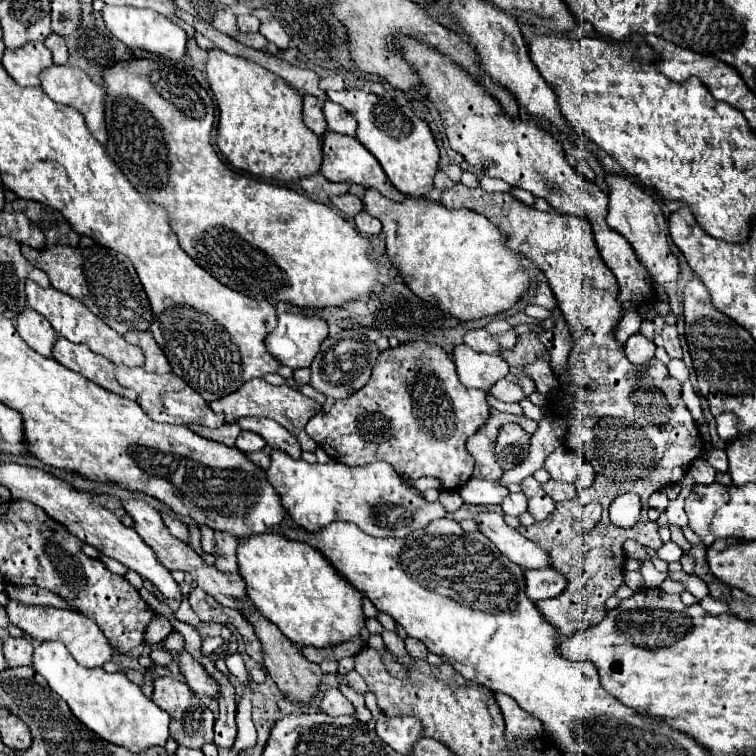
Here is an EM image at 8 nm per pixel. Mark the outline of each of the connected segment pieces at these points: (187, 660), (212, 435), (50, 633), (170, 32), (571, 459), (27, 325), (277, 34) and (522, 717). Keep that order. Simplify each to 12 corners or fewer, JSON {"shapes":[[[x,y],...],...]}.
{"shapes":[[[186,651],[178,665],[194,693],[218,699],[220,685]],[[236,423],[218,429],[192,425],[194,433],[234,447],[242,431]],[[8,601],[10,623],[36,641],[62,641],[84,667],[112,647],[72,609]],[[104,5],[128,47],[182,59],[186,33],[152,9]],[[560,445],[544,461],[552,479],[576,485],[582,457]],[[34,309],[16,319],[20,337],[42,357],[52,357],[56,331]],[[252,9],[260,19],[260,33],[278,49],[290,45],[282,25],[266,11]],[[496,693],[506,721],[506,737],[534,739],[540,721],[522,711],[510,697]]]}

